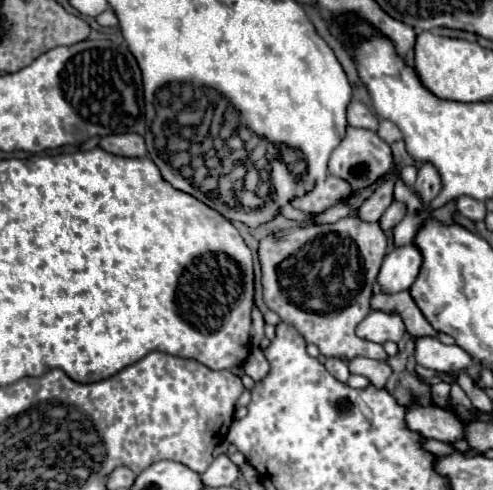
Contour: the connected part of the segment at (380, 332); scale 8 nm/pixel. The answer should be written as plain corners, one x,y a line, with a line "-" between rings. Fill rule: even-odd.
371,311
359,325
357,325
357,335
361,339
373,341
373,343
385,343
385,341
395,341
399,343
401,337
407,333
403,319
399,313
391,311

